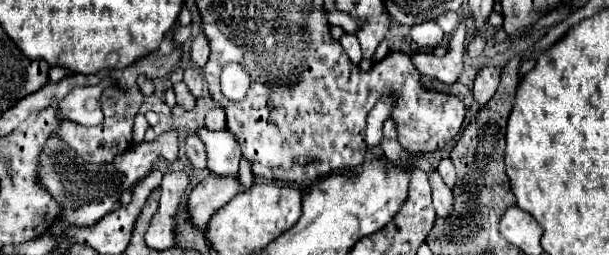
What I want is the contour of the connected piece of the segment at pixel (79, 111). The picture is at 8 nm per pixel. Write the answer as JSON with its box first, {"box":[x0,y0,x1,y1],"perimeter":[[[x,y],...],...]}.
{"box":[57,86,103,126],"perimeter":[[[97,86],[91,88],[75,88],[71,90],[57,108],[57,115],[73,120],[83,126],[99,124],[99,96],[103,90]]]}

